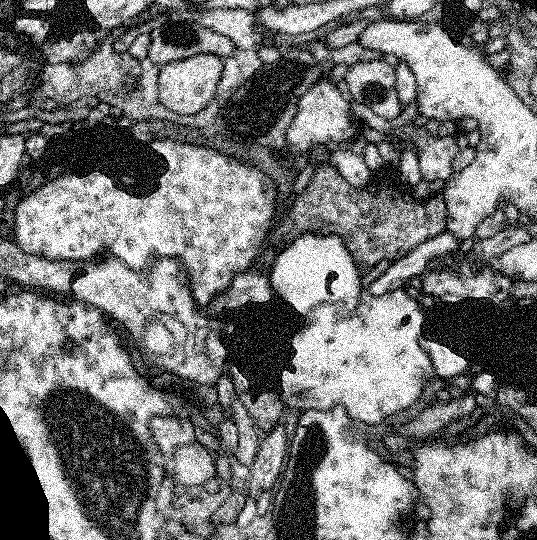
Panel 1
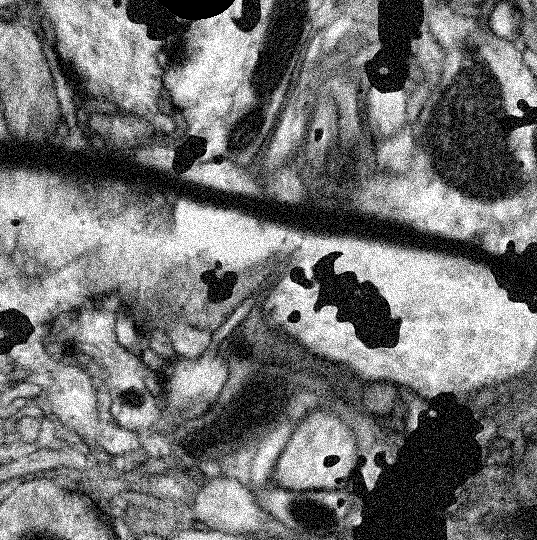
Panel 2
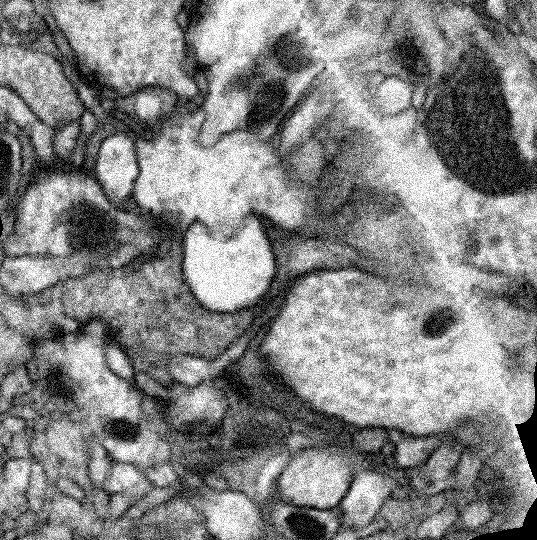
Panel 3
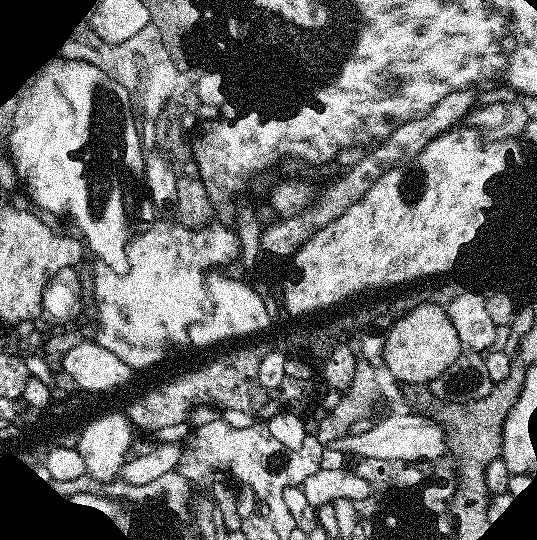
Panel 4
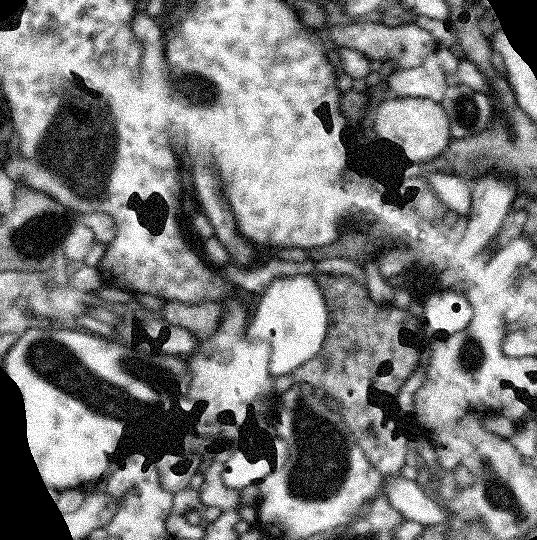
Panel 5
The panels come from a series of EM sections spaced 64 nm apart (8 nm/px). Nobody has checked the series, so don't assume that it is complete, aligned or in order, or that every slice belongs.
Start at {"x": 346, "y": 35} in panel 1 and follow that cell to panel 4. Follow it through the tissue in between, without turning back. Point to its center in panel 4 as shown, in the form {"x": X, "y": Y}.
{"x": 327, "y": 518}

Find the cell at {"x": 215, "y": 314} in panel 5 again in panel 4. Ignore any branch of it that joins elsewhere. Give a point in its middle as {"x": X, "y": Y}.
{"x": 194, "y": 211}

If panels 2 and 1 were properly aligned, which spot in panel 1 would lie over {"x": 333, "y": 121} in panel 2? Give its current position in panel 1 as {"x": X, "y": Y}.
{"x": 237, "y": 451}

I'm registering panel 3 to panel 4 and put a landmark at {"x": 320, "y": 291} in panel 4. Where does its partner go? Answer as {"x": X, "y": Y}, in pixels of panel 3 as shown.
{"x": 323, "y": 314}

